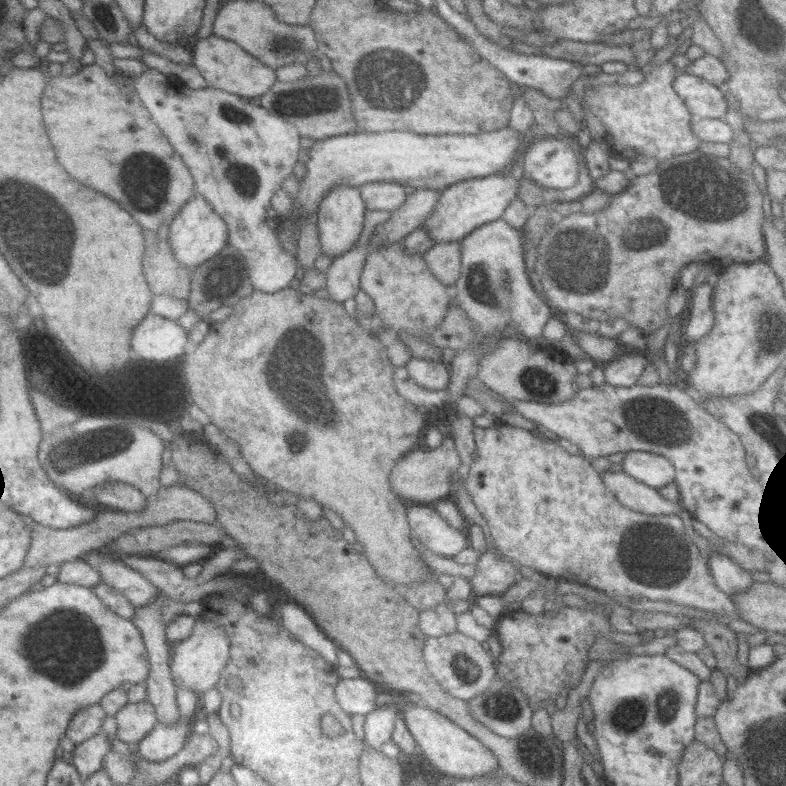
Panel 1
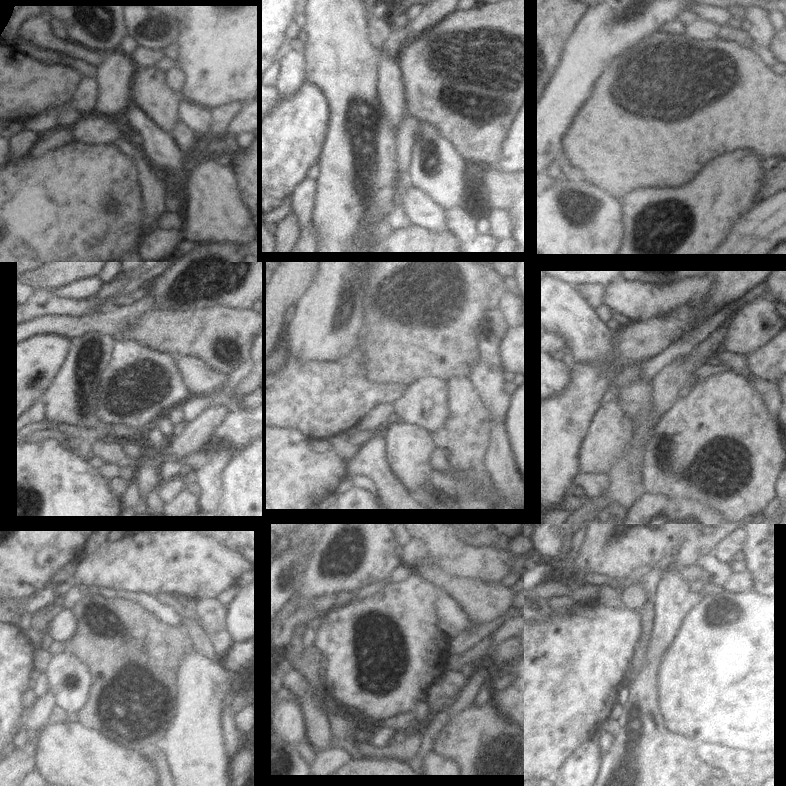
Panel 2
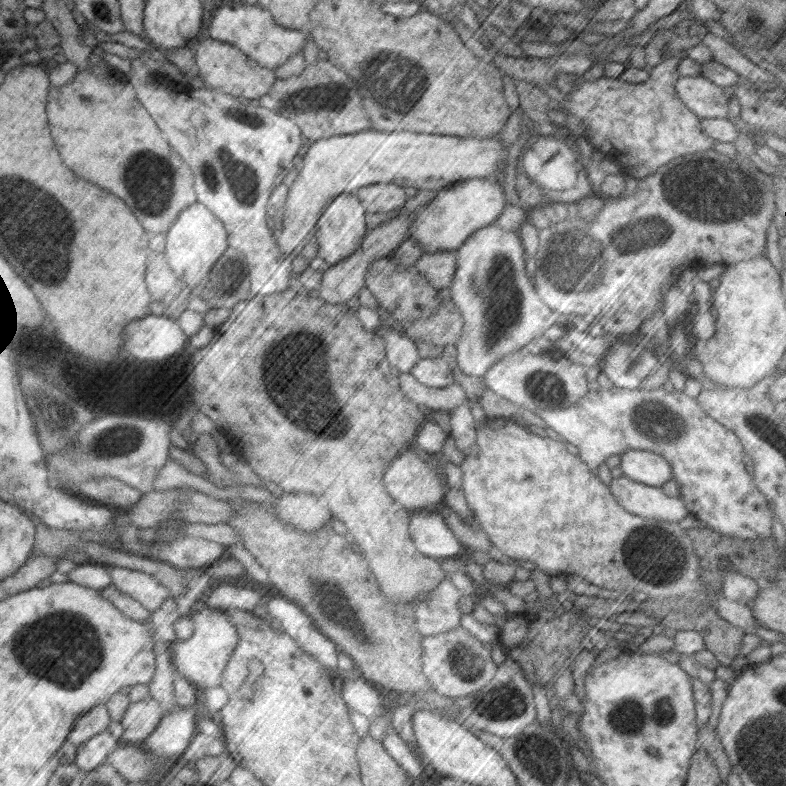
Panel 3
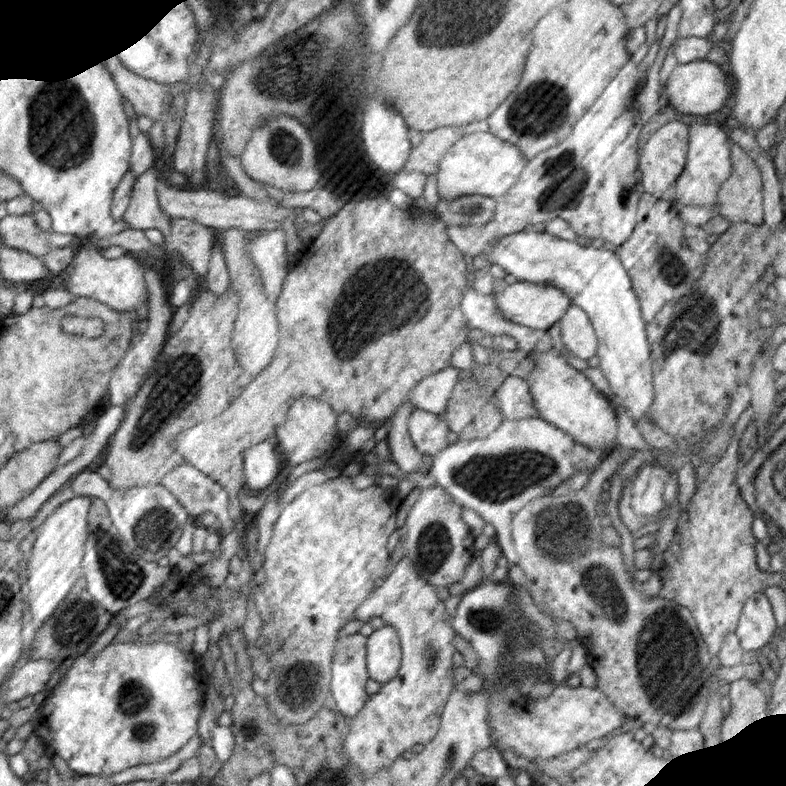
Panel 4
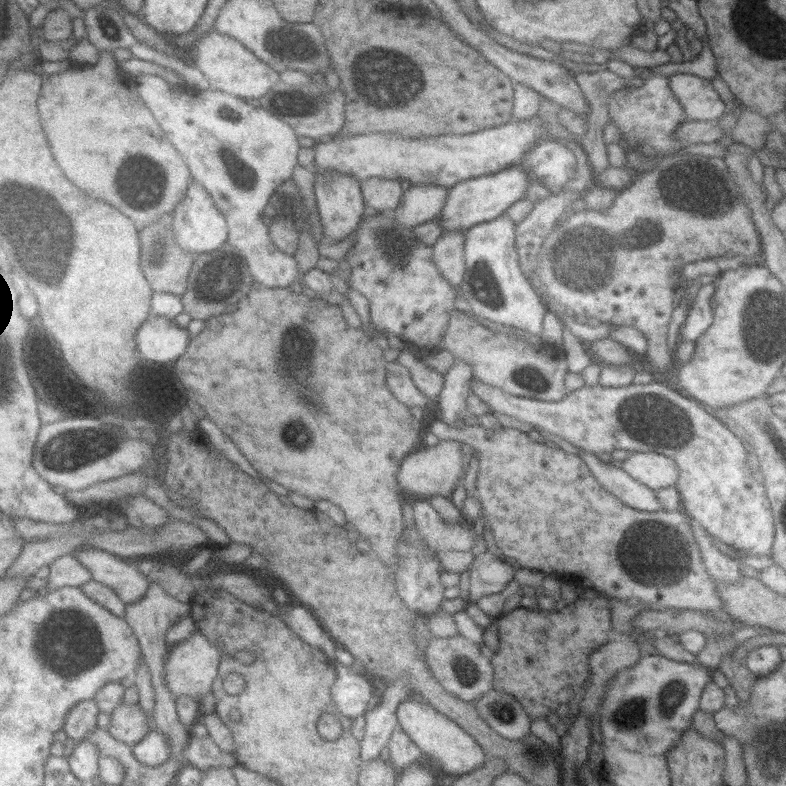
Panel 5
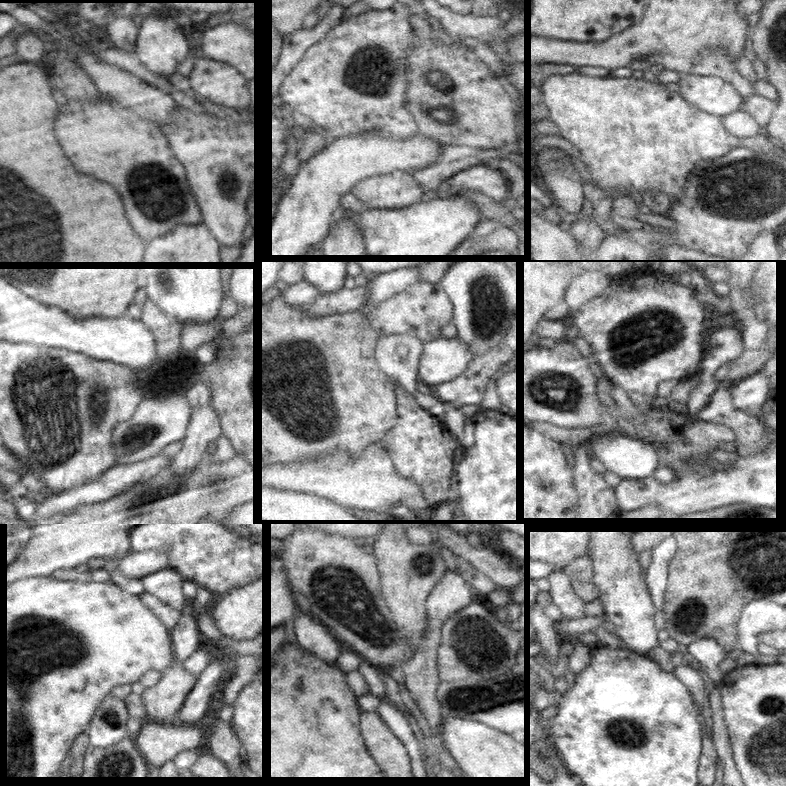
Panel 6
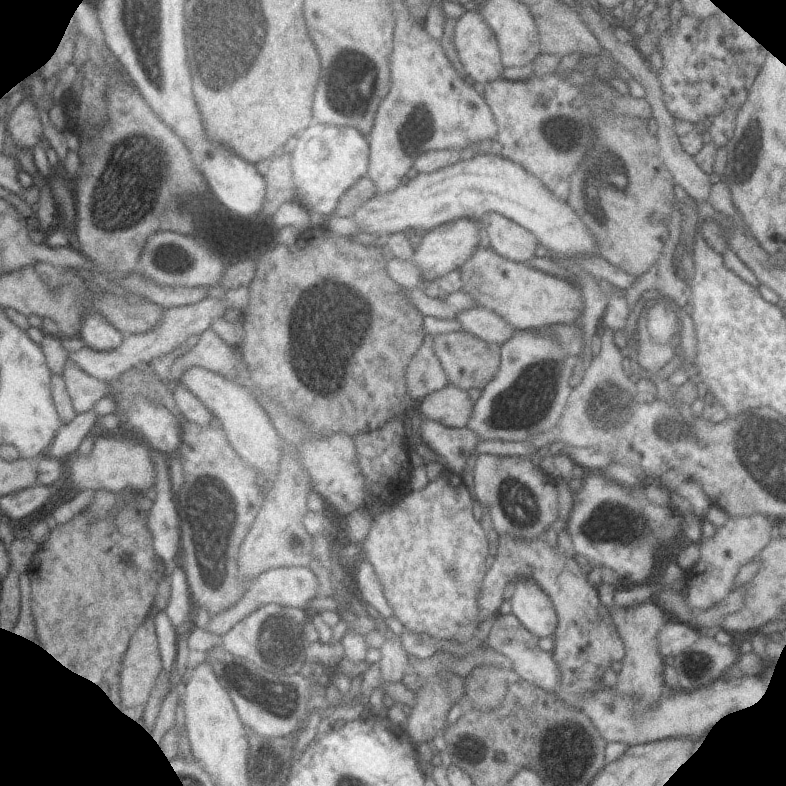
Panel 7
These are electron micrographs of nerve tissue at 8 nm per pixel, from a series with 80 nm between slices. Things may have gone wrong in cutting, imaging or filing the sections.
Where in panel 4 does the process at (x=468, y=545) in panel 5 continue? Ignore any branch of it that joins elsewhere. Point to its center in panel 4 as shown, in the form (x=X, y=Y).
(x=261, y=463)

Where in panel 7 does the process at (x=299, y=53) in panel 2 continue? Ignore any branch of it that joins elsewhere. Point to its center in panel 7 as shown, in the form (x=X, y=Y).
(x=178, y=324)

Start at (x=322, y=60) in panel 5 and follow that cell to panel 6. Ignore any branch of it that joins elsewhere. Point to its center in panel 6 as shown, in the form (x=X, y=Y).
(x=231, y=43)

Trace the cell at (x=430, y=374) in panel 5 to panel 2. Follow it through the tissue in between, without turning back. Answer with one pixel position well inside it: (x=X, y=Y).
(x=410, y=448)

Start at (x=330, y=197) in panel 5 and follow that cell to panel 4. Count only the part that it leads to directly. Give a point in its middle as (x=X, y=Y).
(x=538, y=305)

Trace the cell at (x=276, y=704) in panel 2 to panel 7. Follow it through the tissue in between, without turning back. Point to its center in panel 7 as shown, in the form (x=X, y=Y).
(x=677, y=637)

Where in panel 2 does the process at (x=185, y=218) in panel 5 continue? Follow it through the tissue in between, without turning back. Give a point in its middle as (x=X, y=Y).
(x=573, y=223)

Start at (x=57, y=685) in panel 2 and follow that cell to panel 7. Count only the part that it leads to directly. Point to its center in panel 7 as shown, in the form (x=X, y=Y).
(x=525, y=785)

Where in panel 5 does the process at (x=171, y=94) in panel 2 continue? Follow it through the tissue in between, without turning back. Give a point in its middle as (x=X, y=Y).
(x=128, y=724)

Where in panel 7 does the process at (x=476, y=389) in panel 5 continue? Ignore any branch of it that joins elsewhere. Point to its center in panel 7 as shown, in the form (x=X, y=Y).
(x=586, y=644)

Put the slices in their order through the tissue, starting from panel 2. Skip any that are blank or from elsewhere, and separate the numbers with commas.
2, 6, 7, 4, 3, 1, 5

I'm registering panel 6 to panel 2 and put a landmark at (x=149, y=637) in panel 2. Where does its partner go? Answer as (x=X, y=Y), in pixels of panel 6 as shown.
(x=692, y=561)

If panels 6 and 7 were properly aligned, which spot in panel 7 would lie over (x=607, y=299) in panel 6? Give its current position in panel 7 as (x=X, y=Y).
(x=619, y=474)

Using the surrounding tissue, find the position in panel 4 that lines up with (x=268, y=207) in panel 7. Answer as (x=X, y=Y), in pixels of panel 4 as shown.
(x=398, y=169)

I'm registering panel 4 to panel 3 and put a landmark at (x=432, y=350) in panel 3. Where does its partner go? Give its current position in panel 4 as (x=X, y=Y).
(x=444, y=420)

